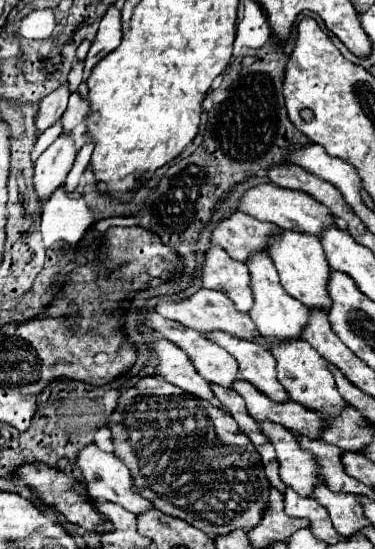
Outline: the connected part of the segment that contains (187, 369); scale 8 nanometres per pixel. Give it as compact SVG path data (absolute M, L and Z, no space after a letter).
M156 339L156 343L152 345L152 353L160 359L158 367L160 377L164 377L168 383L184 389L194 397L206 399L214 407L224 409L224 405L214 397L210 383L196 373L190 357L180 347L176 347L166 339Z

